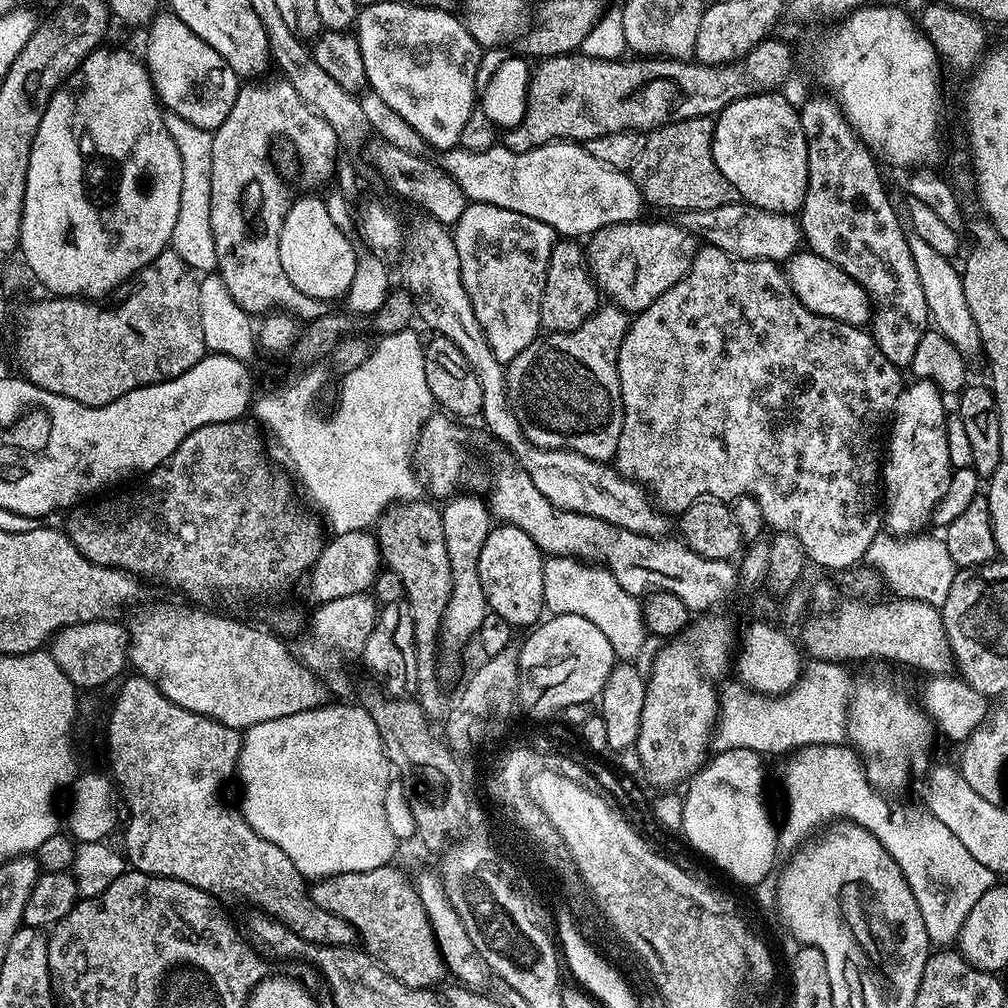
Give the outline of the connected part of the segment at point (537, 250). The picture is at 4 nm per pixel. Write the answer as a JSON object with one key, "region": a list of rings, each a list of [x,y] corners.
{"region":[[[471,202],[465,203],[462,218],[458,218],[458,222],[451,229],[451,233],[454,238],[454,246],[458,246],[458,262],[462,266],[462,286],[466,286],[466,294],[470,294],[474,314],[478,314],[478,322],[490,342],[490,350],[494,350],[494,358],[498,358],[500,364],[507,366],[511,360],[518,358],[518,354],[522,354],[522,350],[526,350],[526,346],[533,344],[541,335],[540,311],[542,310],[542,294],[546,286],[546,270],[550,266],[550,254],[554,250],[558,235],[546,222],[527,217],[526,214],[515,213],[514,210],[503,209],[502,206]]]}

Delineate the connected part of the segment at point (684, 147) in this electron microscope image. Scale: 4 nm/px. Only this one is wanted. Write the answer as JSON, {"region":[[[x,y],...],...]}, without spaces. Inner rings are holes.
{"region":[[[699,116],[682,122],[664,124],[647,133],[642,154],[630,169],[630,175],[645,201],[656,208],[675,210],[714,210],[718,206],[735,204],[740,200],[738,190],[724,177],[714,162],[712,153],[711,116]]]}

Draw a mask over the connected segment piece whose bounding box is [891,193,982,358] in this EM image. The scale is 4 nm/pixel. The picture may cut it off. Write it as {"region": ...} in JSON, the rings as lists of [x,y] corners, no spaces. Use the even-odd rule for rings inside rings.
{"region":[[[893,193],[892,204],[898,217],[899,226],[906,235],[910,254],[914,258],[914,266],[918,266],[918,282],[922,282],[922,294],[926,294],[926,306],[935,331],[942,333],[948,341],[966,358],[979,357],[980,335],[978,326],[974,324],[974,314],[970,314],[970,306],[966,306],[966,290],[962,290],[962,272],[959,267],[952,265],[949,257],[938,254],[938,250],[930,247],[930,242],[922,242],[922,236],[914,230],[913,218],[910,216],[910,202],[903,193]]]}

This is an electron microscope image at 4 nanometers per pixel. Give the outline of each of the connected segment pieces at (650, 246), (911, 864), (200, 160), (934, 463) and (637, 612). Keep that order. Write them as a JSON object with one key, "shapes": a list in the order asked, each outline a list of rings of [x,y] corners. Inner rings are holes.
{"shapes":[[[[656,220],[653,224],[642,223],[608,225],[598,229],[586,240],[588,269],[592,271],[597,289],[617,308],[629,314],[646,310],[654,301],[662,298],[662,294],[666,294],[666,290],[670,290],[670,286],[677,284],[690,270],[698,251],[697,237],[688,229],[680,227],[679,223],[667,224],[664,220]]],[[[806,745],[792,758],[784,776],[788,809],[784,812],[784,824],[782,820],[778,828],[779,847],[799,849],[813,835],[812,828],[827,825],[837,818],[862,826],[882,842],[890,858],[894,858],[902,870],[914,894],[914,902],[918,902],[918,910],[922,910],[929,941],[936,946],[955,945],[960,938],[962,922],[966,922],[966,914],[974,908],[974,902],[997,883],[997,873],[982,866],[982,862],[954,838],[953,832],[927,810],[891,808],[889,797],[870,783],[865,761],[855,747]]],[[[169,111],[164,112],[164,121],[182,158],[182,202],[178,202],[178,218],[174,221],[170,248],[193,272],[212,274],[218,268],[218,250],[214,244],[214,230],[210,226],[210,166],[214,150],[212,132],[202,126],[194,126],[194,122],[186,122],[186,118]]],[[[913,379],[911,383],[912,385],[910,385],[909,388],[907,385],[907,387],[901,391],[898,402],[896,403],[895,413],[890,420],[890,435],[886,440],[886,459],[882,464],[882,520],[891,535],[901,538],[907,538],[919,533],[921,529],[923,529],[920,527],[922,527],[924,523],[926,525],[929,523],[932,512],[940,505],[942,498],[946,494],[946,490],[950,486],[950,478],[954,471],[952,463],[950,462],[950,449],[946,447],[946,422],[948,421],[949,413],[947,411],[944,412],[945,397],[942,395],[940,389],[937,388],[936,385],[931,384],[929,380]]],[[[548,556],[542,570],[542,588],[544,606],[549,613],[558,616],[579,614],[581,618],[587,618],[606,634],[606,638],[610,638],[610,646],[614,646],[621,661],[637,659],[635,656],[643,650],[646,637],[644,610],[637,597],[618,586],[618,578],[614,578],[609,568],[574,556]]]]}

